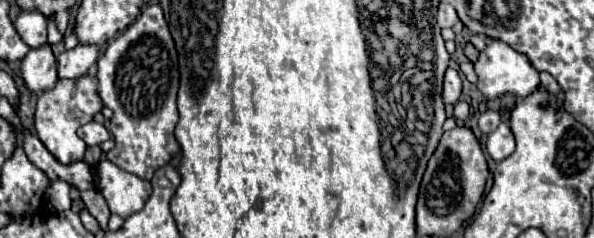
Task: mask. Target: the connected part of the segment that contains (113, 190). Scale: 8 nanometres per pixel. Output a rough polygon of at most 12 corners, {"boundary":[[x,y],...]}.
{"boundary":[[107,159],[95,189],[123,219],[141,211],[153,193],[149,181]]}

